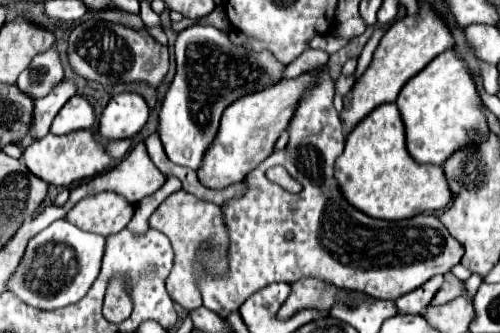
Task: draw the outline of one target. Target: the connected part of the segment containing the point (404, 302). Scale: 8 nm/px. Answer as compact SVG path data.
M435 275L423 287L399 297L397 299L399 313L411 313L411 315L423 313L423 309L431 303L431 299L435 297L435 291L439 291L441 285L443 285L443 275Z

